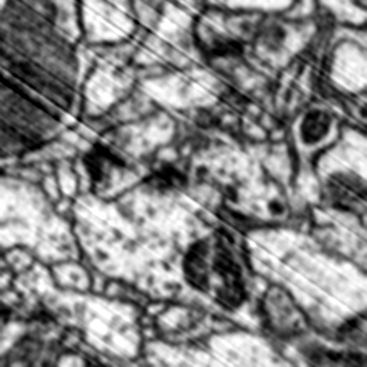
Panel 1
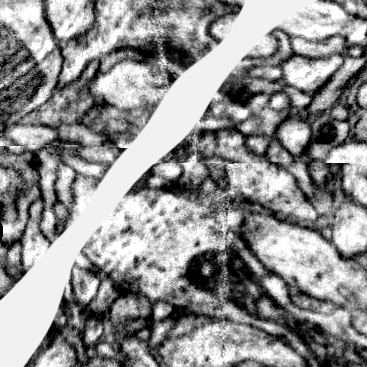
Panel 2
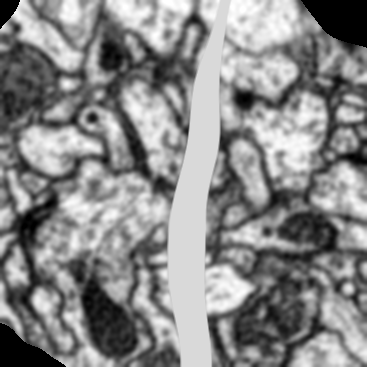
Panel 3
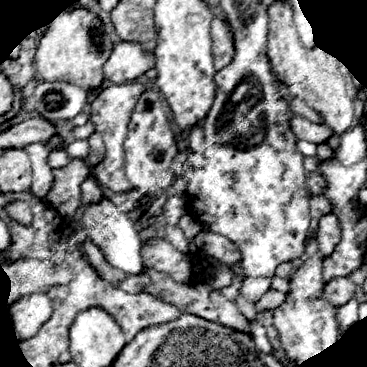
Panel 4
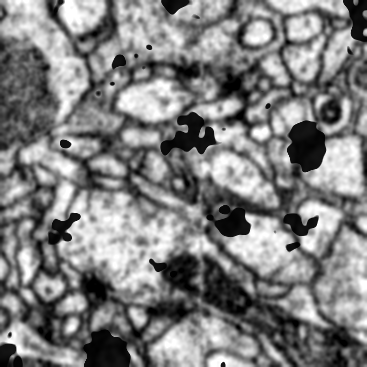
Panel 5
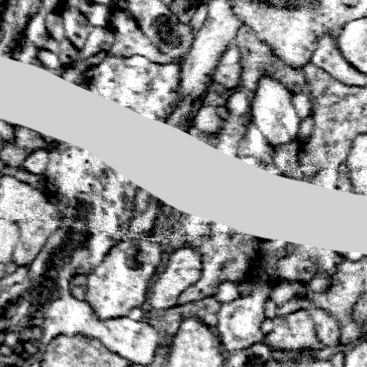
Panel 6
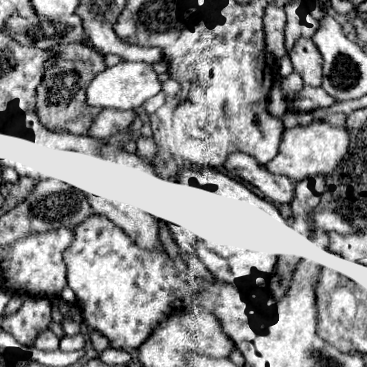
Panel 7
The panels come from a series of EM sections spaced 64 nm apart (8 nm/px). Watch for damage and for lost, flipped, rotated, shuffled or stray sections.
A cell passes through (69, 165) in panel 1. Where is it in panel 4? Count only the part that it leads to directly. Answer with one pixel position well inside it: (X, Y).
(251, 288)

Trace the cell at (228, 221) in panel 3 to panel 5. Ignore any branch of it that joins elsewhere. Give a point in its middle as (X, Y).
(156, 168)

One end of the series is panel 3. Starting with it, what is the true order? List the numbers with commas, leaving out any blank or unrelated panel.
3, 7, 6, 5, 2, 4, 1

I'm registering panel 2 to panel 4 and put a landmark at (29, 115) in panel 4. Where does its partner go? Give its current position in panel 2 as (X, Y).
(332, 112)

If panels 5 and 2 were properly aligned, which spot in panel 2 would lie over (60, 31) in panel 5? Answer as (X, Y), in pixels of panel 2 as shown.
(39, 30)

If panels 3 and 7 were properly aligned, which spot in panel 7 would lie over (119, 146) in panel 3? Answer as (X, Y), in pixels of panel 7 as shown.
(253, 178)

